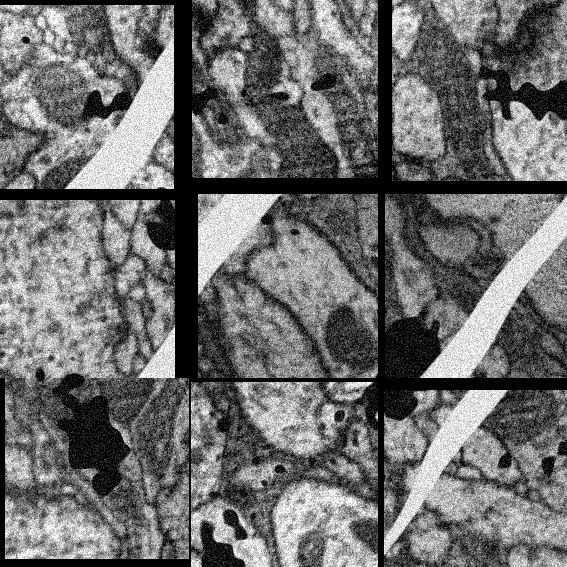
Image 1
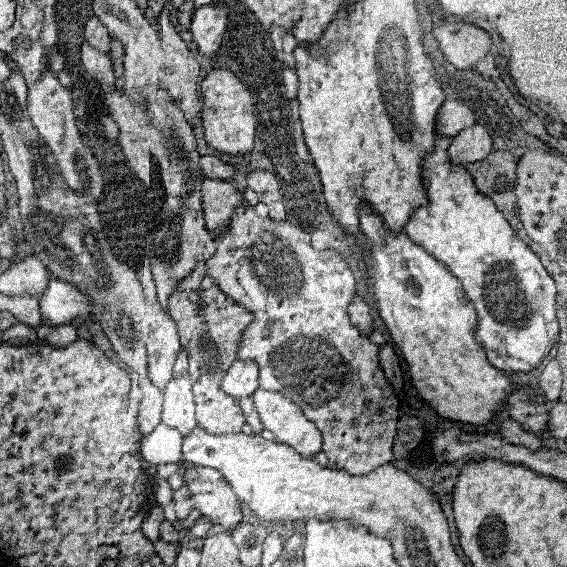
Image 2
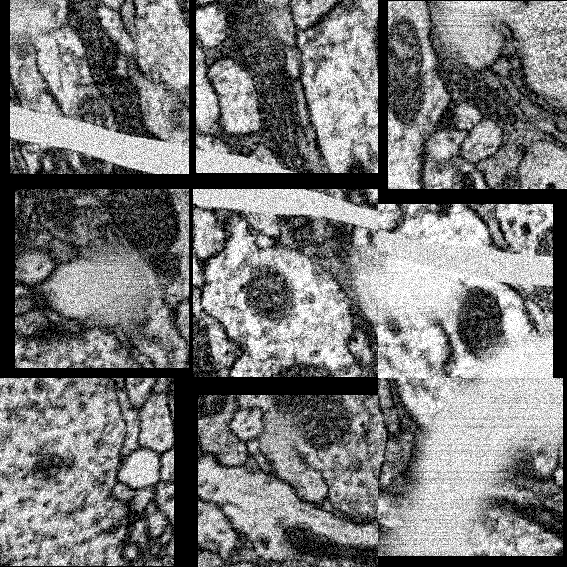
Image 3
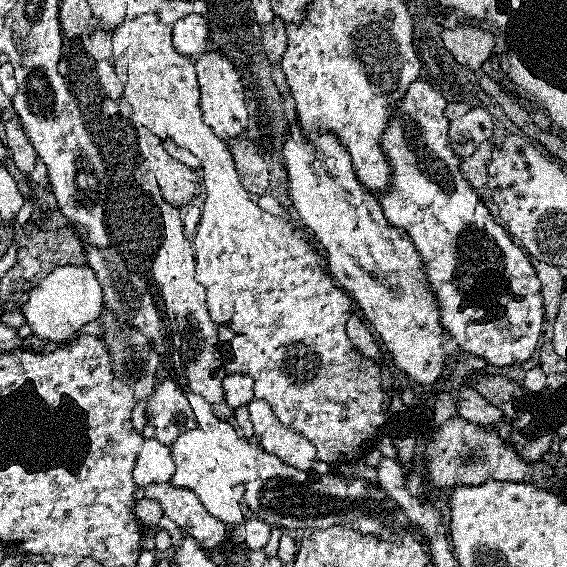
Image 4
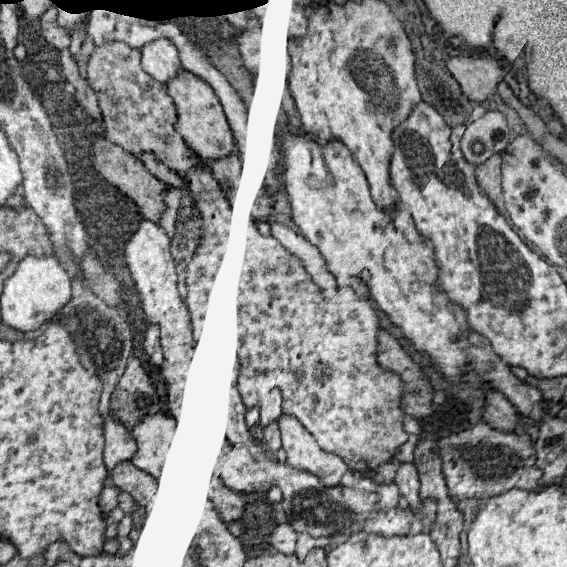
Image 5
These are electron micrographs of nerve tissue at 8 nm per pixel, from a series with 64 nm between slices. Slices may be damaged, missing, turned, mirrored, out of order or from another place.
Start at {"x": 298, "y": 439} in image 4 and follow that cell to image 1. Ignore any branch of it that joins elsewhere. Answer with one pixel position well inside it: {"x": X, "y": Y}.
{"x": 481, "y": 448}

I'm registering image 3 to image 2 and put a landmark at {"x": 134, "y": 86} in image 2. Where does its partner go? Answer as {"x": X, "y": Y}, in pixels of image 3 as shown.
{"x": 147, "y": 43}

